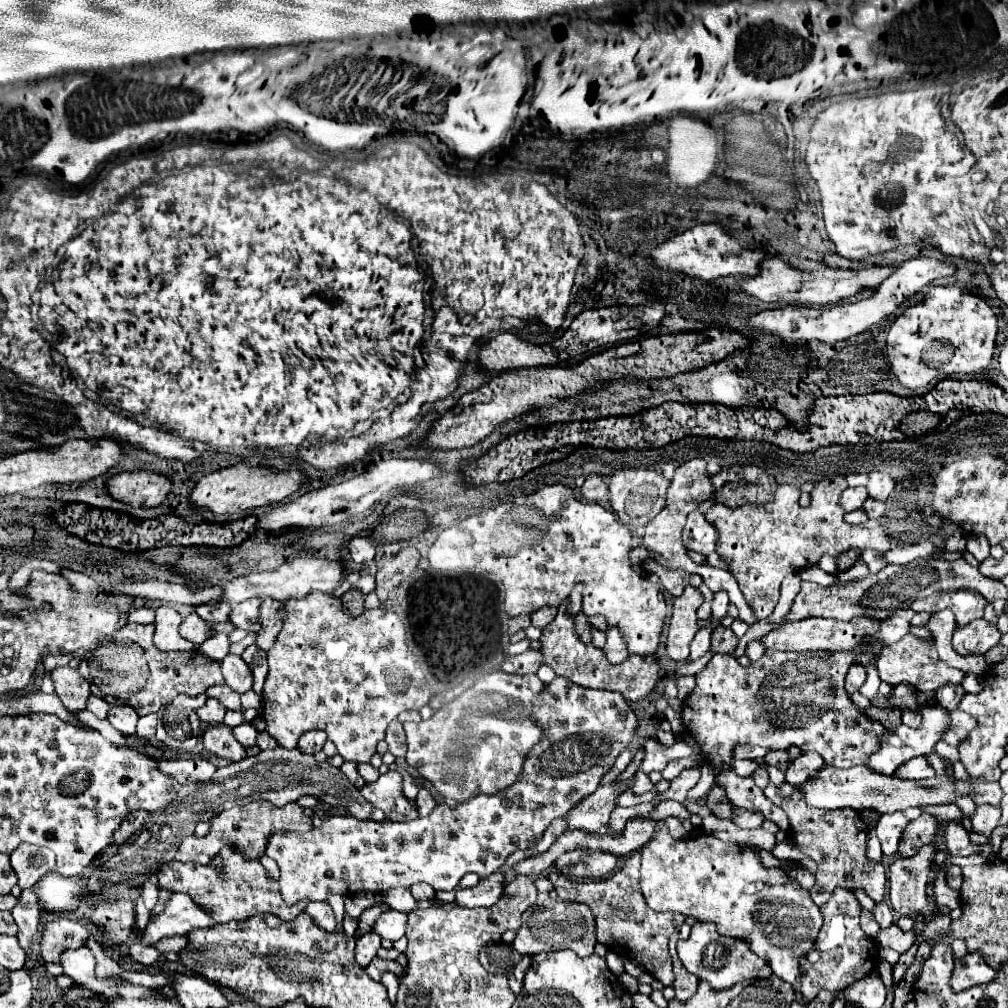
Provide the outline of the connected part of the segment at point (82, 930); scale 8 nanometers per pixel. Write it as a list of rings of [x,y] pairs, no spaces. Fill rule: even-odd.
[[[59,918],[53,922],[47,922],[45,930],[43,930],[43,938],[41,938],[41,956],[45,958],[45,962],[61,962],[61,954],[69,948],[83,948],[87,938],[89,938],[89,930],[79,924],[73,922],[69,918]]]

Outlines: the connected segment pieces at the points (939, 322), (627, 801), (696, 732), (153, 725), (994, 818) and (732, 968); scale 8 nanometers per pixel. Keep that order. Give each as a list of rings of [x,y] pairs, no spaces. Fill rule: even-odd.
[[[935,286],[931,298],[905,308],[887,332],[887,360],[897,380],[911,388],[927,388],[953,374],[975,374],[989,366],[995,350],[997,316],[991,306],[957,286]]]
[[[628,789],[617,798],[616,802],[617,805],[621,807],[636,806],[639,805],[639,802],[649,802],[649,800],[653,800],[655,794],[657,794],[657,792],[653,790],[653,792],[647,792],[647,794],[643,794],[643,796],[636,796]]]
[[[767,650],[761,656],[761,660],[751,662],[749,666],[741,666],[733,654],[713,654],[713,658],[707,662],[707,666],[701,672],[695,674],[697,686],[691,692],[691,696],[683,702],[681,720],[683,720],[685,728],[695,736],[697,744],[701,746],[703,758],[715,768],[715,772],[721,772],[721,770],[729,770],[731,768],[731,764],[733,764],[731,762],[731,752],[733,752],[733,748],[737,744],[763,746],[767,750],[785,750],[787,746],[793,744],[793,746],[801,748],[803,752],[807,752],[807,750],[819,752],[823,756],[825,764],[831,764],[835,768],[851,768],[851,766],[857,766],[857,764],[867,764],[867,754],[871,754],[871,750],[877,750],[877,746],[879,746],[879,734],[883,734],[885,726],[879,720],[873,720],[865,712],[861,712],[857,708],[857,704],[849,698],[847,690],[845,690],[845,674],[855,664],[855,660],[857,660],[857,652],[855,650],[851,650],[851,652],[823,652],[823,650],[815,650],[815,652],[779,652],[779,650]]]
[[[157,714],[141,716],[139,722],[137,722],[137,736],[139,738],[153,738],[155,730],[157,730],[157,724],[159,724],[159,716]]]
[[[987,804],[979,806],[973,820],[971,820],[973,832],[991,838],[991,832],[999,824],[999,818],[1001,818],[1001,810],[997,806],[987,806]]]
[[[697,922],[691,926],[691,936],[687,940],[677,942],[677,954],[683,966],[691,970],[697,978],[707,980],[711,988],[715,990],[725,990],[731,988],[733,984],[745,980],[745,978],[755,978],[759,976],[761,968],[767,964],[763,958],[759,958],[747,942],[739,942],[735,938],[725,938],[715,930],[715,924],[711,922]]]

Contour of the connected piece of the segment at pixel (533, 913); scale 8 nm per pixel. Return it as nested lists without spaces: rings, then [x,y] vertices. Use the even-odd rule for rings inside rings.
[[[573,904],[573,918],[569,916],[559,916],[557,914],[557,922],[549,920],[549,914],[541,908],[531,908],[523,914],[523,924],[517,930],[517,938],[513,940],[513,948],[521,954],[537,954],[537,952],[557,952],[557,950],[565,950],[571,948],[577,956],[589,956],[593,954],[593,946],[595,946],[597,938],[595,938],[595,920],[593,914],[589,910],[589,906],[583,904]]]

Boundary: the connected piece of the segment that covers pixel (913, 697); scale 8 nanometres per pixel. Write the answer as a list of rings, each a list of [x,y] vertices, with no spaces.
[[[899,684],[893,690],[891,702],[899,708],[911,708],[911,710],[919,710],[919,702],[917,702],[917,690],[913,686],[907,684]]]

